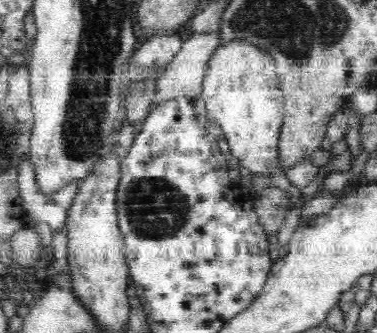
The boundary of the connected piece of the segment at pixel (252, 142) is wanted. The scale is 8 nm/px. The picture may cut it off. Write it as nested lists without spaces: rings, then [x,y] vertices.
[[[247,38],[221,42],[207,63],[200,97],[206,103],[209,118],[222,129],[231,156],[235,156],[241,168],[267,177],[284,171],[277,150],[285,108],[277,67],[267,50]]]

